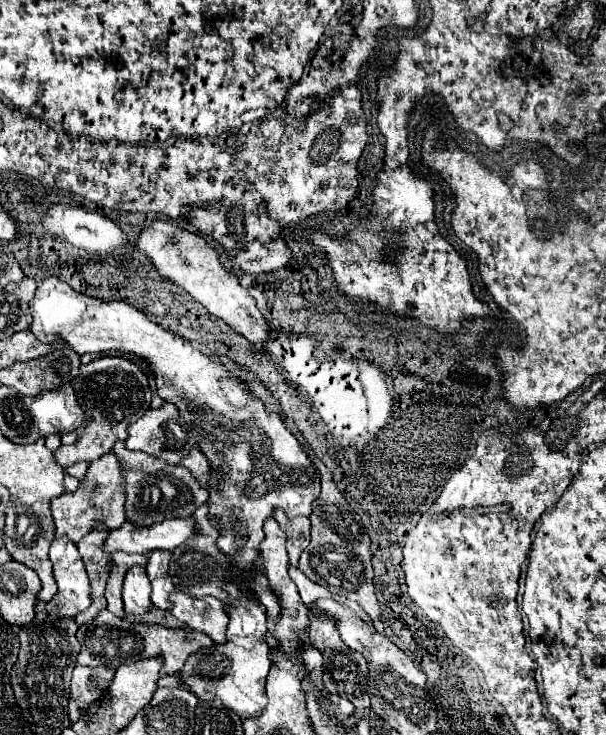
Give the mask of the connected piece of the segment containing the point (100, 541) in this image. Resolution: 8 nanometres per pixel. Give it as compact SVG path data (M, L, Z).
M92 531L78 541L78 551L84 559L88 579L90 579L90 599L92 599L92 605L86 611L76 615L78 625L90 623L98 615L98 611L102 611L106 607L104 587L106 587L108 575L112 571L110 553L106 553L102 549L106 537L108 537L108 531Z

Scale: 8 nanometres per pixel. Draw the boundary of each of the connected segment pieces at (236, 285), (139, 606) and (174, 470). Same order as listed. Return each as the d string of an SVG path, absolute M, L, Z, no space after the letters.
M155 220L148 229L140 233L134 247L136 247L134 255L140 253L140 259L142 255L148 257L154 267L160 271L160 275L172 279L176 285L188 291L198 303L202 303L208 309L210 315L222 319L226 325L230 325L250 343L266 341L266 337L270 335L270 325L266 317L258 311L256 301L240 285L238 277L220 263L216 249L202 235L180 229L173 223Z
M132 567L124 579L124 611L128 615L144 615L152 609L150 581L144 567Z
M122 441L114 445L114 453L120 463L120 473L124 477L126 487L126 521L138 527L148 527L154 523L162 523L164 519L188 517L200 505L206 503L208 491L198 485L198 481L184 471L184 467L162 463L160 459L150 459L138 451L128 451Z

